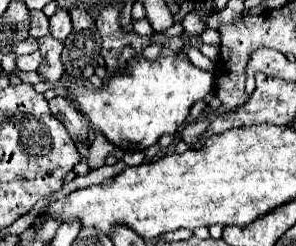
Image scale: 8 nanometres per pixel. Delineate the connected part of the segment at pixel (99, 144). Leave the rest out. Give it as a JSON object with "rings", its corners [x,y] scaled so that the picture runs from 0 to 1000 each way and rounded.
{"rings":[[[331,541],[331,549],[318,557],[318,573],[304,581],[304,614],[297,614],[291,646],[297,646],[304,679],[324,687],[324,679],[345,679],[345,671],[351,671],[351,646],[358,646],[372,622],[392,630],[392,638],[412,638],[412,630],[419,630],[412,606],[385,598],[385,589],[351,557],[351,549]]]}

